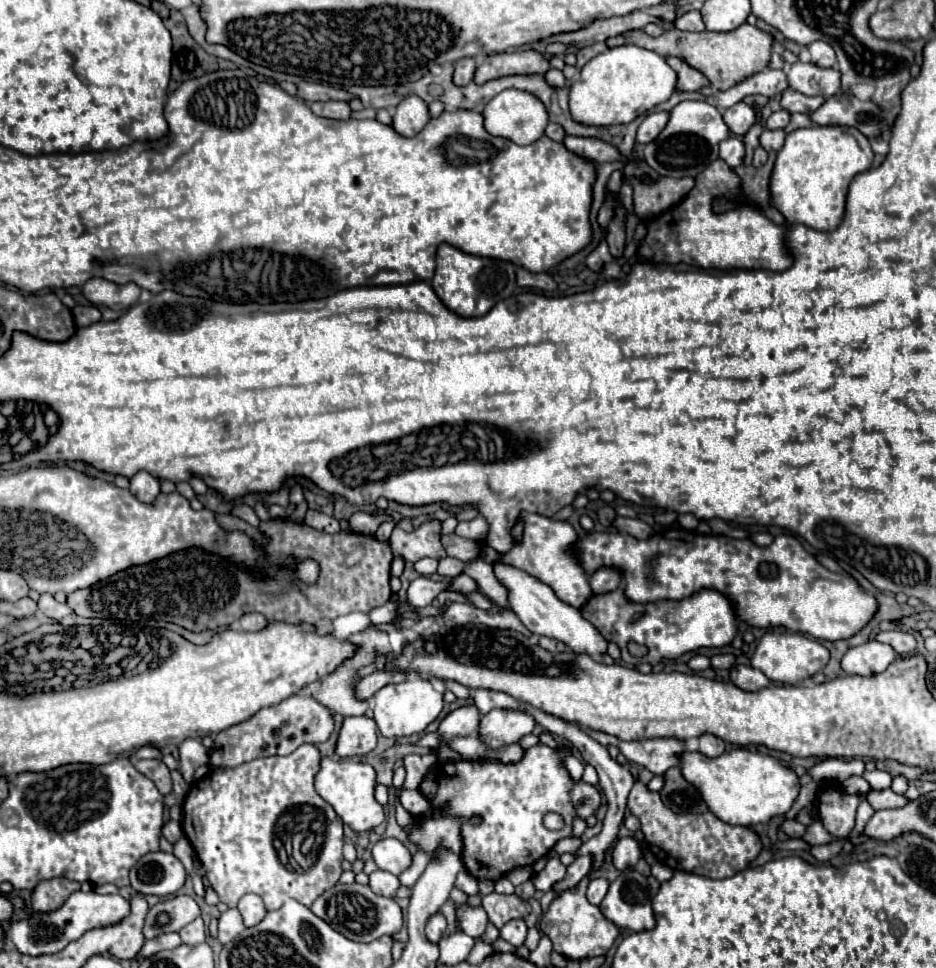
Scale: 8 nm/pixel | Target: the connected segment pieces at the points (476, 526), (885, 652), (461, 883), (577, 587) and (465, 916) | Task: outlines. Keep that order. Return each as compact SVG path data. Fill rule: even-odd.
M478 515L474 521L459 522L455 533L459 536L475 541L485 540L489 530L489 525L484 519L484 515Z
M866 641L858 647L848 649L848 653L842 657L842 669L848 675L876 675L886 671L886 667L896 659L896 653L890 645L878 643L878 641Z
M462 869L462 871L458 873L458 877L456 877L456 887L462 889L466 895L478 895L478 881L476 881L466 869Z
M522 511L520 519L524 525L522 543L512 547L510 553L504 555L504 563L524 569L526 573L538 577L542 583L554 589L558 599L580 609L586 603L586 599L592 597L592 589L590 589L590 577L586 575L586 571L582 571L582 565L578 563L578 551L574 551L578 543L574 527L568 521L552 521L548 517L528 511Z
M466 903L456 909L456 917L462 931L474 939L478 939L484 933L486 923L488 923L488 915L482 907L470 907Z

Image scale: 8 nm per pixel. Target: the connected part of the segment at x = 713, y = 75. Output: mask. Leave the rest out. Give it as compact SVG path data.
M744 23L738 29L730 31L730 33L708 33L708 31L690 33L690 31L680 31L680 29L674 27L674 29L666 29L660 37L650 37L642 29L636 29L636 31L624 33L622 37L616 39L616 43L618 41L620 43L634 43L638 47L656 51L662 57L666 57L666 55L680 57L688 65L692 65L694 69L704 73L716 89L726 91L726 89L734 87L736 83L744 81L746 77L750 77L750 75L754 75L754 73L768 67L774 37L770 33L754 27L754 25Z

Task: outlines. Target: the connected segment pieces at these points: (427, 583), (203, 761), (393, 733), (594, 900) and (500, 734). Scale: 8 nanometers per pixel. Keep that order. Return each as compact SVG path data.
M418 577L410 583L408 589L408 603L412 607L426 607L432 603L432 599L448 589L448 579L430 579L430 577Z
M186 739L180 743L180 773L184 777L184 781L190 785L194 783L194 771L200 765L208 765L210 763L210 751L202 745L200 739Z
M410 679L398 685L386 685L374 695L374 721L384 737L406 737L422 733L442 711L442 693L428 679Z
M596 877L596 879L590 881L588 891L586 891L586 897L588 897L588 901L592 905L600 905L600 901L606 895L606 891L608 891L608 881L604 877Z
M490 711L480 721L480 737L490 747L504 747L510 743L516 743L520 737L532 733L536 727L534 717L526 711Z

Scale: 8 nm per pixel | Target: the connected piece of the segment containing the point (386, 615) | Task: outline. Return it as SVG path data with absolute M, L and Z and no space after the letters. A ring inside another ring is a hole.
M388 601L384 603L382 607L376 607L370 611L370 619L374 625L380 625L380 623L392 623L396 625L398 629L402 629L402 625L398 623L398 611L396 611L396 601Z

